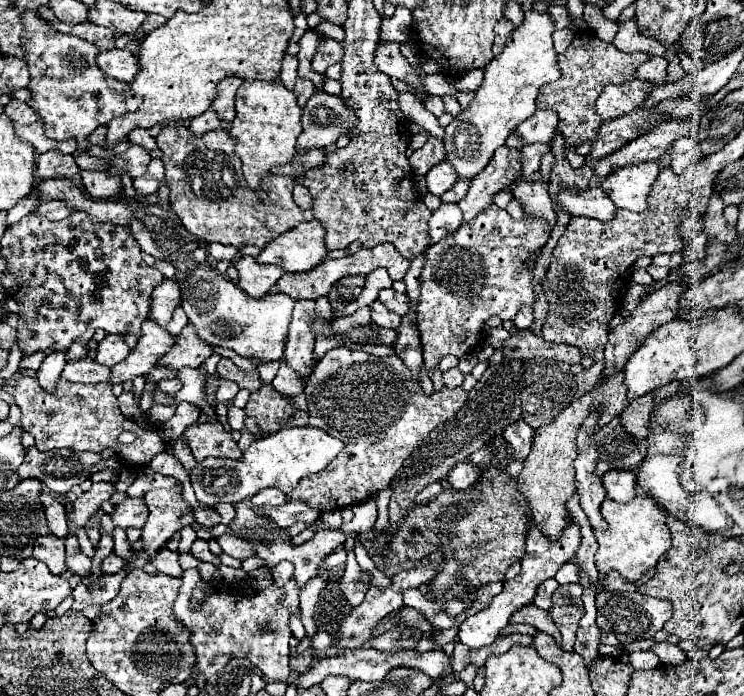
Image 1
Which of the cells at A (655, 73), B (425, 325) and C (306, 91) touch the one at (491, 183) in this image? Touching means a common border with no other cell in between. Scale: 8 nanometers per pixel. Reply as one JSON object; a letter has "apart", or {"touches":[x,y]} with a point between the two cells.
{"A":"apart","B":{"touches":[479,213]},"C":"apart"}

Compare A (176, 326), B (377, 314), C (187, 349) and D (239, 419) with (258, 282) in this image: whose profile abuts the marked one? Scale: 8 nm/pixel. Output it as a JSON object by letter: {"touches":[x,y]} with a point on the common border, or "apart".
{"A":"apart","B":"apart","C":"apart","D":"apart"}

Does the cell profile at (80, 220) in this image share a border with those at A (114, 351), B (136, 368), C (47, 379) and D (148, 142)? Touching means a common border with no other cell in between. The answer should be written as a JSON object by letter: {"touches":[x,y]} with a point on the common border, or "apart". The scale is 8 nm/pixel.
{"A":{"touches":[117,333]},"B":{"touches":[141,325]},"C":{"touches":[56,351]},"D":"apart"}

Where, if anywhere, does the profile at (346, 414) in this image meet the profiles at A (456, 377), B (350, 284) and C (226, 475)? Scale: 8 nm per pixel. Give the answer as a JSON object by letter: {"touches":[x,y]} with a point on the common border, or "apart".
{"A":{"touches":[452,388]},"B":"apart","C":{"touches":[330,462]}}

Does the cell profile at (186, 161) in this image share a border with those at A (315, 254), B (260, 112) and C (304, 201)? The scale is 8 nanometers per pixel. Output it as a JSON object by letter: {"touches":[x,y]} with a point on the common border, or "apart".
{"A":{"touches":[286,231]},"B":{"touches":[240,166]},"C":{"touches":[296,203]}}

